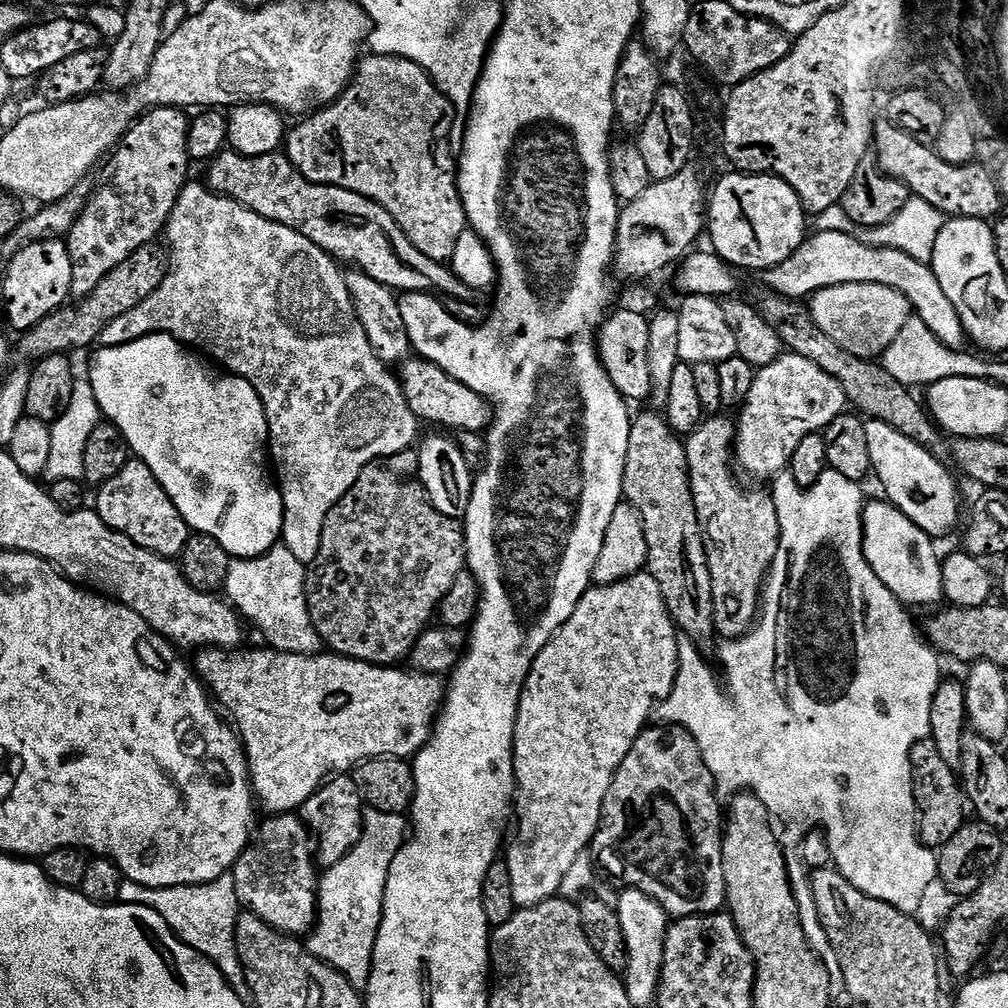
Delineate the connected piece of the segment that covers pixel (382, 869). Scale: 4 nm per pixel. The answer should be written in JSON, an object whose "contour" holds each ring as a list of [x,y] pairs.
{"contour":[[[365,807],[362,838],[342,862],[327,869],[321,877],[317,920],[307,937],[306,947],[312,956],[338,969],[359,992],[368,987],[372,955],[382,922],[386,878],[407,834],[408,822],[402,814],[386,814]]]}

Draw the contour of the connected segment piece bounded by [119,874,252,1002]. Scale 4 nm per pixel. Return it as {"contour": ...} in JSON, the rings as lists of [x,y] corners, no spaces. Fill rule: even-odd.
{"contour":[[[231,874],[205,884],[187,884],[173,888],[147,888],[141,884],[126,882],[120,891],[119,903],[141,904],[154,910],[170,926],[170,930],[183,944],[198,950],[212,960],[214,966],[226,978],[228,985],[245,1000],[251,1001],[252,991],[246,982],[242,962],[238,958],[236,945],[236,923],[242,911],[238,890]]]}

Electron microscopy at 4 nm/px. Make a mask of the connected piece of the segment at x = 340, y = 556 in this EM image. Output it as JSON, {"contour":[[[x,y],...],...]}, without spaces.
{"contour":[[[416,450],[399,452],[393,456],[384,456],[367,464],[362,474],[354,482],[354,486],[344,497],[337,502],[334,510],[326,518],[322,526],[322,546],[318,546],[318,554],[306,572],[306,591],[308,593],[308,613],[312,619],[312,626],[317,636],[325,645],[328,644],[337,656],[348,656],[352,660],[361,660],[367,664],[383,664],[396,666],[400,659],[411,657],[412,647],[424,632],[424,629],[433,623],[434,613],[439,609],[441,602],[450,594],[454,582],[460,572],[465,571],[466,557],[464,554],[464,530],[461,521],[446,518],[446,514],[438,514],[428,500],[426,490],[420,485],[420,453]]]}

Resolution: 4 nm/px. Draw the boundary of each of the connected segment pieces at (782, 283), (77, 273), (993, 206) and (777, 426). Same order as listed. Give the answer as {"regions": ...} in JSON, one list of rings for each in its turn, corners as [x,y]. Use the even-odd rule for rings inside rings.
{"regions":[[[[819,232],[809,235],[786,262],[782,262],[771,270],[765,271],[765,289],[784,296],[787,300],[803,301],[812,297],[818,290],[843,284],[877,284],[890,286],[898,290],[912,303],[915,319],[926,322],[930,330],[942,343],[949,346],[960,346],[965,343],[966,333],[958,310],[950,298],[946,298],[946,290],[942,290],[942,282],[934,274],[931,263],[924,263],[912,258],[902,250],[890,248],[872,248],[865,244],[859,235],[852,232]]],[[[154,108],[143,113],[125,132],[123,140],[111,157],[112,169],[109,170],[104,185],[93,191],[92,199],[88,201],[88,205],[84,207],[66,237],[72,267],[71,299],[73,301],[86,299],[94,290],[94,286],[98,286],[98,282],[102,282],[102,278],[110,274],[110,270],[122,266],[126,258],[130,258],[139,248],[153,243],[157,239],[155,236],[165,231],[170,214],[180,197],[180,191],[190,180],[188,176],[189,123],[189,117],[179,108]]],[[[877,119],[874,124],[874,159],[881,170],[895,180],[900,180],[911,190],[913,197],[925,199],[945,217],[974,218],[991,221],[1002,211],[1000,187],[992,173],[979,162],[951,164],[946,162],[935,147],[916,140],[892,123],[891,119]]],[[[781,354],[773,364],[757,371],[750,398],[739,409],[734,445],[739,471],[756,480],[771,481],[791,465],[798,442],[815,432],[823,433],[834,418],[845,415],[847,404],[842,386],[826,370],[818,370],[814,362],[801,356]]]]}

